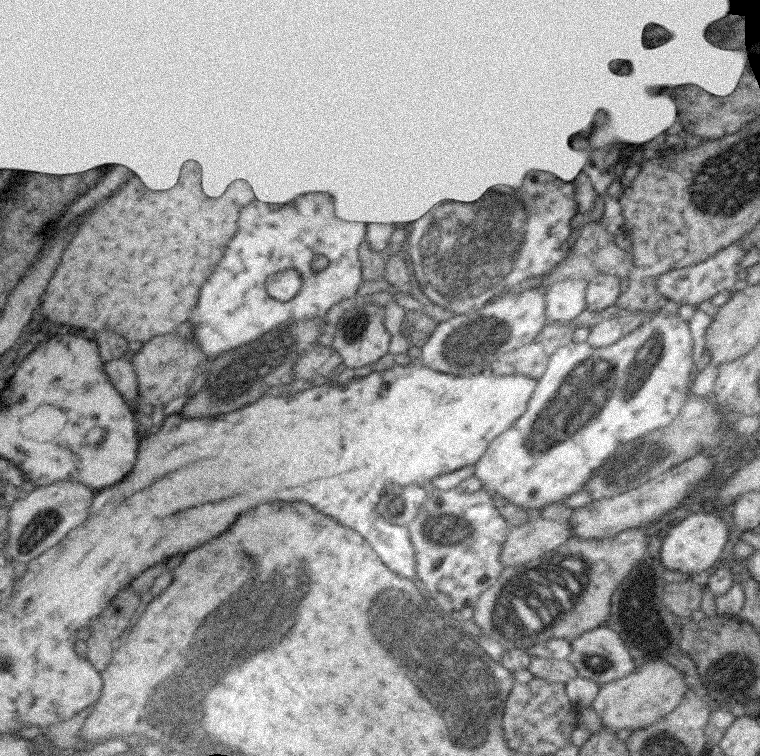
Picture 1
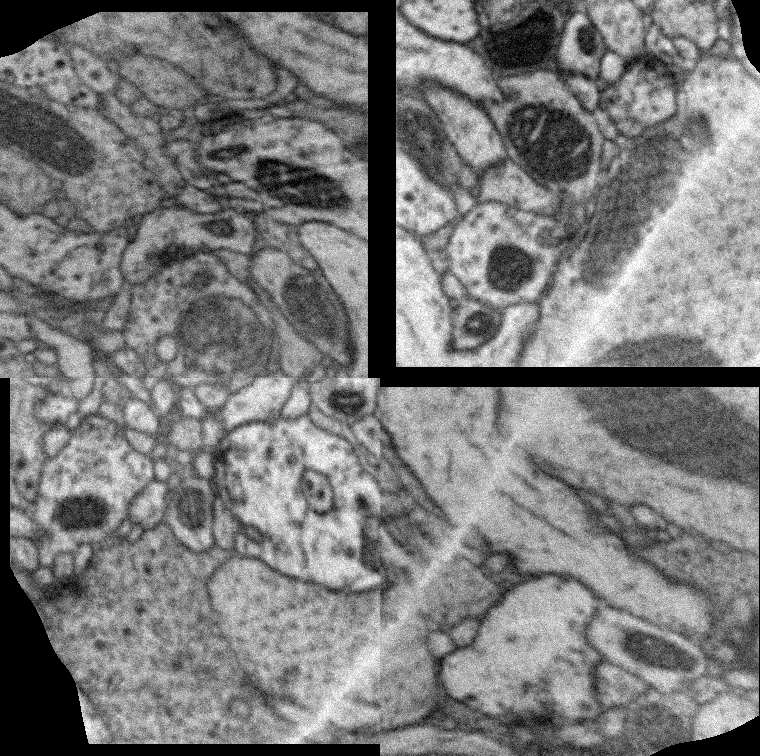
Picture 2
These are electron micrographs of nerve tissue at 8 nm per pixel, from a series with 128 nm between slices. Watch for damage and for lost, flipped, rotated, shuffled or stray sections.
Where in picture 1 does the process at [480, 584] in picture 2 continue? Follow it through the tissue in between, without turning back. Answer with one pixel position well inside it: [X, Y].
[167, 366]

